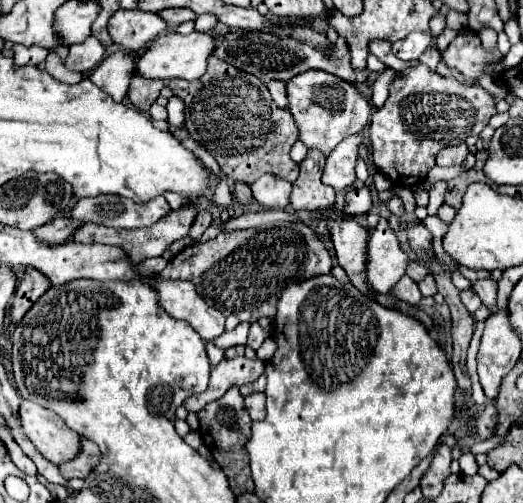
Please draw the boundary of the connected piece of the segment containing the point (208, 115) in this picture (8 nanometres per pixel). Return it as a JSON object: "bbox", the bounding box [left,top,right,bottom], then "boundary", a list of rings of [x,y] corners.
{"bbox":[169,57,299,183],"boundary":[[[209,57],[207,73],[201,79],[173,79],[169,87],[185,101],[185,125],[189,135],[207,147],[231,181],[253,183],[265,173],[273,173],[289,183],[299,177],[299,165],[295,171],[295,163],[289,157],[297,141],[297,123],[287,109],[279,109],[273,103],[261,79],[241,73],[217,57]]]}

